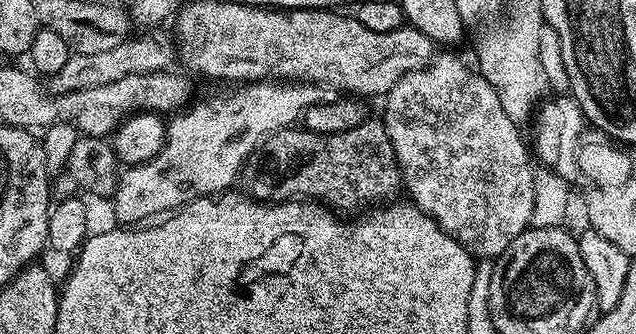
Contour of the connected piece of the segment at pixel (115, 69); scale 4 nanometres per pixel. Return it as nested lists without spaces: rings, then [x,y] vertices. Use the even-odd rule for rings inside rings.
[[[149,31],[146,37],[126,39],[119,47],[111,47],[111,51],[98,51],[95,55],[73,53],[67,59],[67,64],[58,73],[52,74],[51,89],[54,94],[78,93],[91,87],[103,87],[107,83],[115,83],[127,75],[136,73],[163,73],[175,61],[175,45],[165,37],[156,37],[156,32]]]

